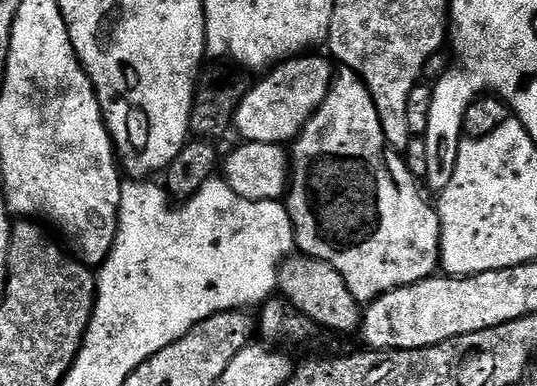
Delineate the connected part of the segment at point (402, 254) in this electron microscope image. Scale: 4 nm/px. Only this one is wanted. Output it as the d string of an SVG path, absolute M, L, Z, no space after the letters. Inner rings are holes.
M339 68L334 71L331 87L321 108L317 108L317 112L307 121L303 131L294 141L293 149L289 154L289 189L285 195L285 205L295 229L295 245L306 257L321 260L332 266L337 272L341 272L349 292L353 292L353 296L360 304L370 304L387 292L405 288L409 284L417 284L421 280L432 277L440 269L439 215L436 207L432 203L430 206L423 199L424 191L421 189L420 183L409 172L404 155L387 145L385 132L381 128L381 120L377 116L377 108L373 104L373 96L366 84L352 70Z

